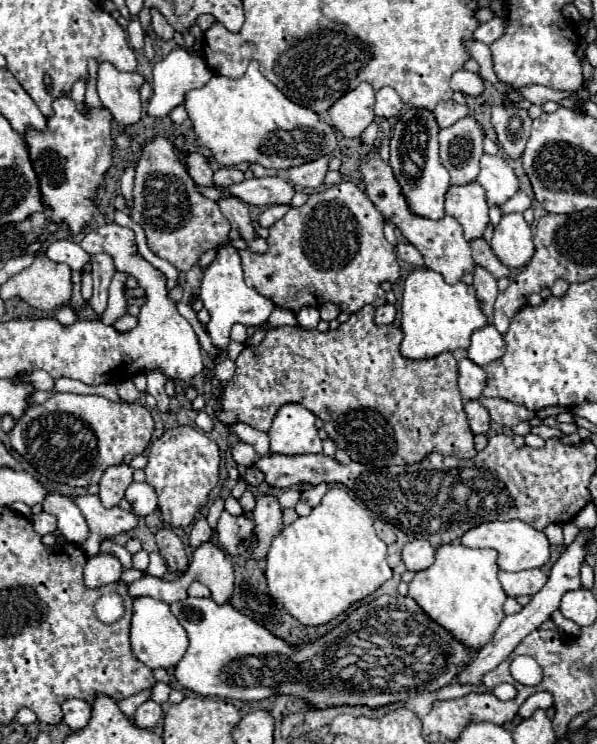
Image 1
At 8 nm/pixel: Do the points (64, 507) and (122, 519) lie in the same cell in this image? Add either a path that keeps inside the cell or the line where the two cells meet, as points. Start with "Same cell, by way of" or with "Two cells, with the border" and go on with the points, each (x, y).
Two cells, with the border (71, 497), (84, 515), (89, 526), (89, 538), (82, 547)

